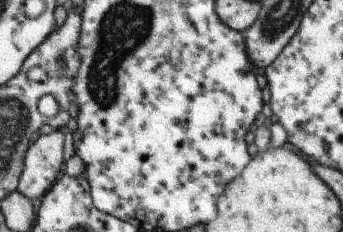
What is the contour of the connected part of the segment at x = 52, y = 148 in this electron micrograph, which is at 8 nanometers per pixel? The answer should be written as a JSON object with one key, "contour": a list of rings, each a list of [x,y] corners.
{"contour":[[[54,129],[50,133],[41,134],[27,152],[19,192],[33,200],[42,199],[64,174],[66,162],[63,130]]]}

